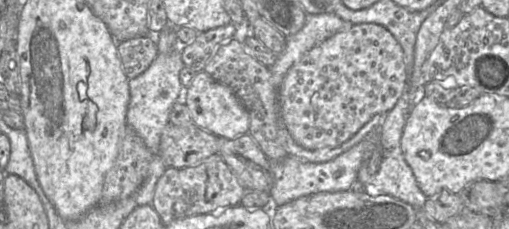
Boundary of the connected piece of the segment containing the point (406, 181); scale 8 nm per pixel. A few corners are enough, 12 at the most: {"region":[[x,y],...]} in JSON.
{"region":[[401,144],[357,182],[371,195],[388,194],[415,208],[428,197],[418,186]]}

